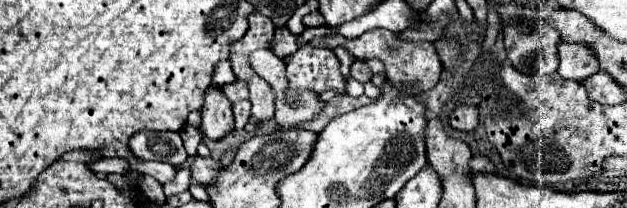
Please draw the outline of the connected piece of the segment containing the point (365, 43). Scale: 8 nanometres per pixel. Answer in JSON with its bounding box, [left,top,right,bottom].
[307,28,443,90]

